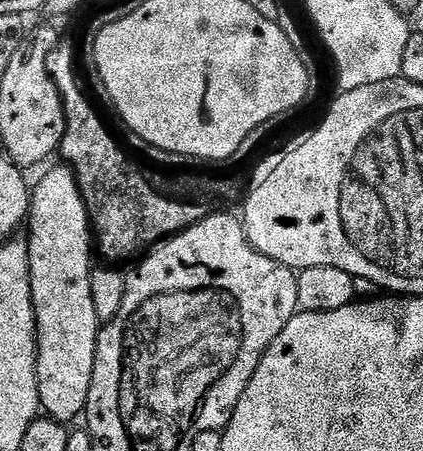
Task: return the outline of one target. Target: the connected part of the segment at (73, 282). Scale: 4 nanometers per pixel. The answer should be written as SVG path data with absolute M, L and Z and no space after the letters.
M57 164L54 170L47 171L38 180L37 186L35 182L31 190L27 230L28 226L31 288L37 321L37 379L41 410L55 421L69 424L72 423L72 418L80 419L85 413L87 396L91 392L95 372L99 323L95 312L95 300L91 294L91 276L94 267L89 266L89 246L91 250L89 213L77 187L75 176L68 166Z

